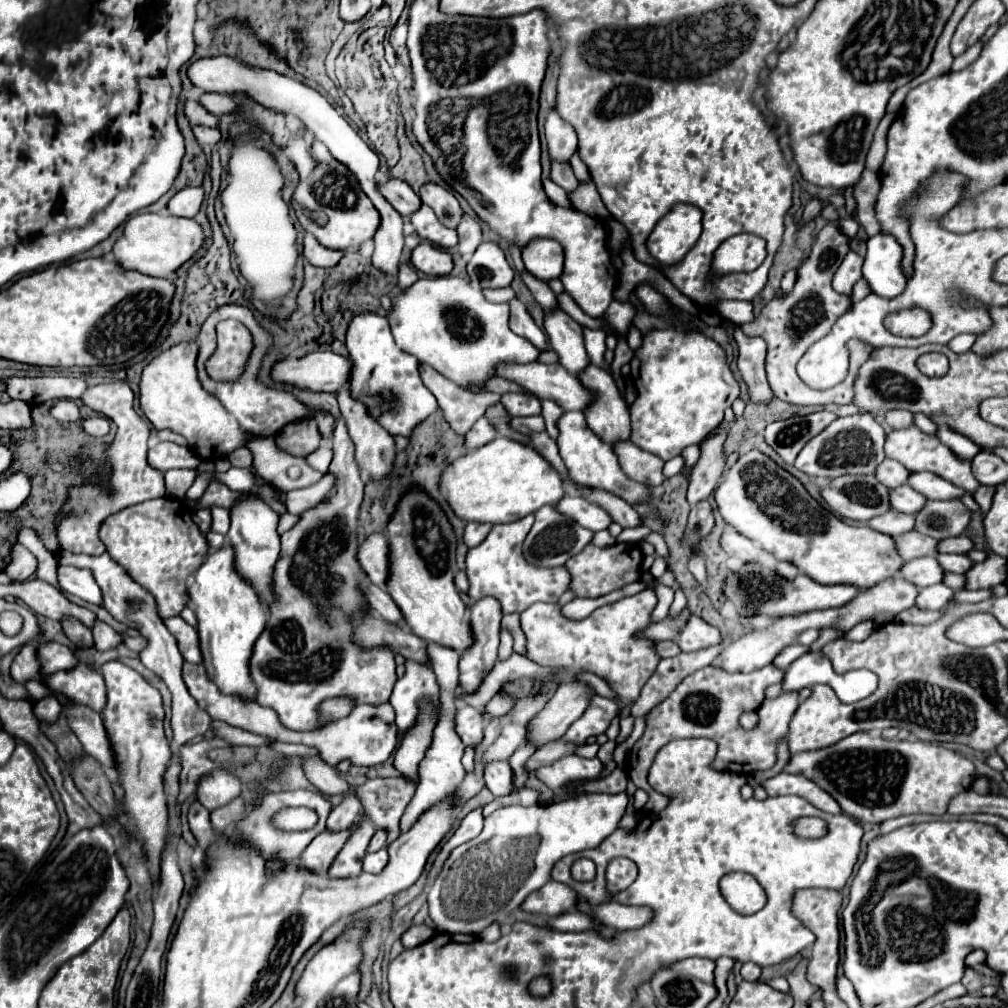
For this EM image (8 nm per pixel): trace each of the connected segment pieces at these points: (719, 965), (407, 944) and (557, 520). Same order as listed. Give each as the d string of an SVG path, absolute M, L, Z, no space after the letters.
M720 958L716 962L716 988L720 990L720 994L716 998L718 1004L722 1004L724 998L726 998L726 994L728 994L726 980L728 980L728 974L732 972L732 968L734 968L734 960L730 960L730 958Z
M412 926L402 936L402 944L404 944L404 948L412 948L412 946L418 946L418 944L424 944L432 936L434 936L434 930L432 928L428 928L428 926Z
M542 506L536 512L536 522L534 522L534 526L530 528L530 532L526 536L522 550L524 550L524 556L526 556L528 564L542 566L542 568L554 568L554 566L564 566L564 562L570 556L578 554L586 544L590 544L592 536L594 534L590 530L582 528L580 524L576 524L568 516L558 514L552 506Z

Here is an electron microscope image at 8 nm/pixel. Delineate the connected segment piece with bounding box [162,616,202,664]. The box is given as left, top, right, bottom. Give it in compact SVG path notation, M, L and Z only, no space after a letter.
M172 616L172 618L166 618L162 620L166 624L166 628L172 632L172 636L176 638L178 642L178 648L184 656L186 662L202 662L202 656L200 656L200 648L198 648L198 632L196 628L188 626L180 616Z

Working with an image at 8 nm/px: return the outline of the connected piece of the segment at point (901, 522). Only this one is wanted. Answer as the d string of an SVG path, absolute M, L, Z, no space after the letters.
M892 510L892 512L884 512L882 516L876 516L874 520L868 520L866 524L870 528L874 528L876 532L882 532L882 534L888 534L888 536L898 536L898 534L912 530L914 516Z

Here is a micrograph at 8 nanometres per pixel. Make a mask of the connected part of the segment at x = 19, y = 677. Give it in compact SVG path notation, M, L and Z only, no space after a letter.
M34 644L24 646L24 648L16 654L10 667L10 674L17 683L24 683L28 680L44 682L44 676L40 674L38 650L34 648Z

